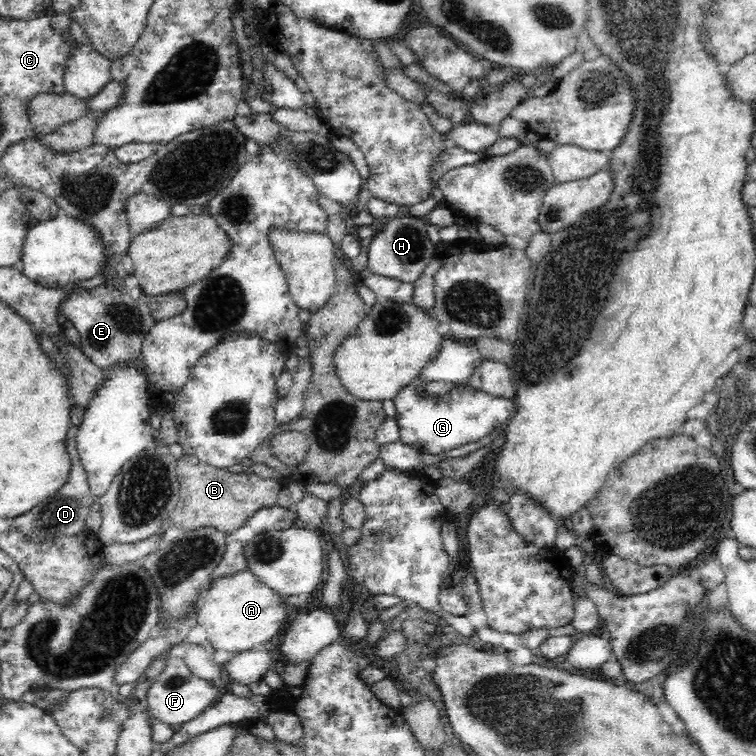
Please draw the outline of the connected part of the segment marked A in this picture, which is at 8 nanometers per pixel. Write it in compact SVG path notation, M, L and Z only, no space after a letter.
M247 568L232 576L216 578L198 600L197 621L206 631L210 644L216 651L243 652L263 648L266 642L280 632L286 620L286 600L268 588Z

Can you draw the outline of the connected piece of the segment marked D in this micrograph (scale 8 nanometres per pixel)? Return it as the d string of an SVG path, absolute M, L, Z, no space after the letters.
M71 425L66 435L67 452L72 461L72 468L66 484L48 500L42 501L28 512L10 520L14 530L18 530L25 538L28 538L29 542L52 543L60 536L74 536L87 528L86 518L90 514L95 496L92 495L92 491L88 487L86 469L84 469L83 462L80 461L76 440L77 428L78 426Z

